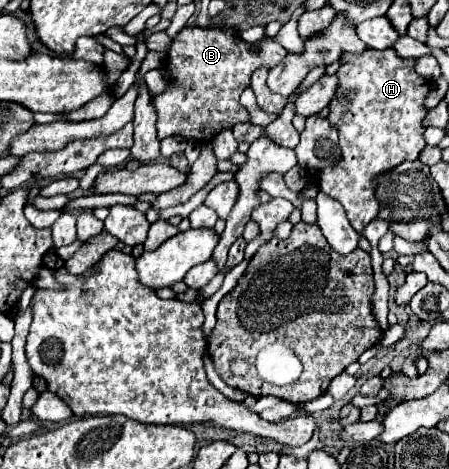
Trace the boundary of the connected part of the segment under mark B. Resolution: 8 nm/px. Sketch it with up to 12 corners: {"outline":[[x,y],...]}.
{"outline":[[183,27],[153,97],[159,139],[209,143],[249,121],[239,97],[287,51]]}

